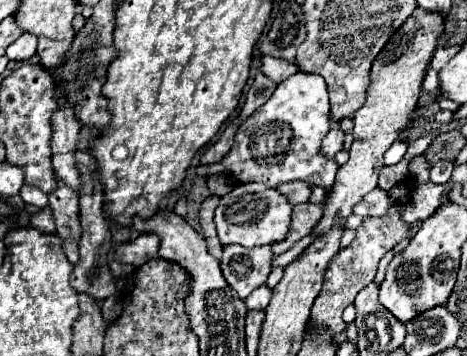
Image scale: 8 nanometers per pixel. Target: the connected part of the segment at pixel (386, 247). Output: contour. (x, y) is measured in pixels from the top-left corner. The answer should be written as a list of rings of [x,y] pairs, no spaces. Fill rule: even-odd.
[[[397,183],[393,189],[387,191],[389,199],[391,199],[391,207],[389,213],[383,217],[365,217],[363,223],[355,229],[355,239],[349,247],[339,249],[333,259],[329,261],[329,267],[325,271],[325,281],[323,281],[323,289],[315,299],[315,305],[311,309],[311,319],[309,319],[309,327],[317,327],[317,329],[329,329],[331,335],[339,335],[345,329],[345,321],[341,319],[341,313],[347,305],[351,305],[357,297],[357,293],[367,287],[377,273],[377,265],[381,261],[381,257],[391,251],[397,243],[401,243],[403,239],[413,237],[411,235],[411,225],[403,221],[403,205],[409,203],[411,195],[409,195],[409,185]]]

